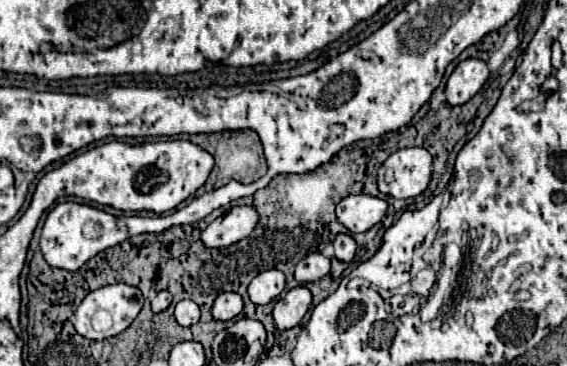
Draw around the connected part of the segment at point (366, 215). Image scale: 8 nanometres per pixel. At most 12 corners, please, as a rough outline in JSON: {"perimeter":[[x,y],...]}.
{"perimeter":[[370,194],[336,204],[338,222],[368,232],[386,214],[386,200]]}

